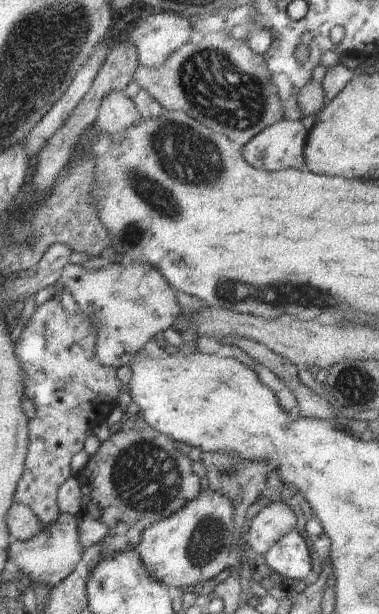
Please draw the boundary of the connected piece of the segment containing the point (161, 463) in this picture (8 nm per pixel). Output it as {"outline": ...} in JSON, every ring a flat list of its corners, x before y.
{"outline":[[140,412,127,415,122,428,100,444,100,448,90,456,85,468,76,475,83,512,108,526,108,535,102,540,101,557,135,549,148,526,173,515,176,510,184,507,185,503,197,498,201,492,201,478,193,472,193,462,188,455,181,454,174,448,174,441,170,436,151,428]]}

